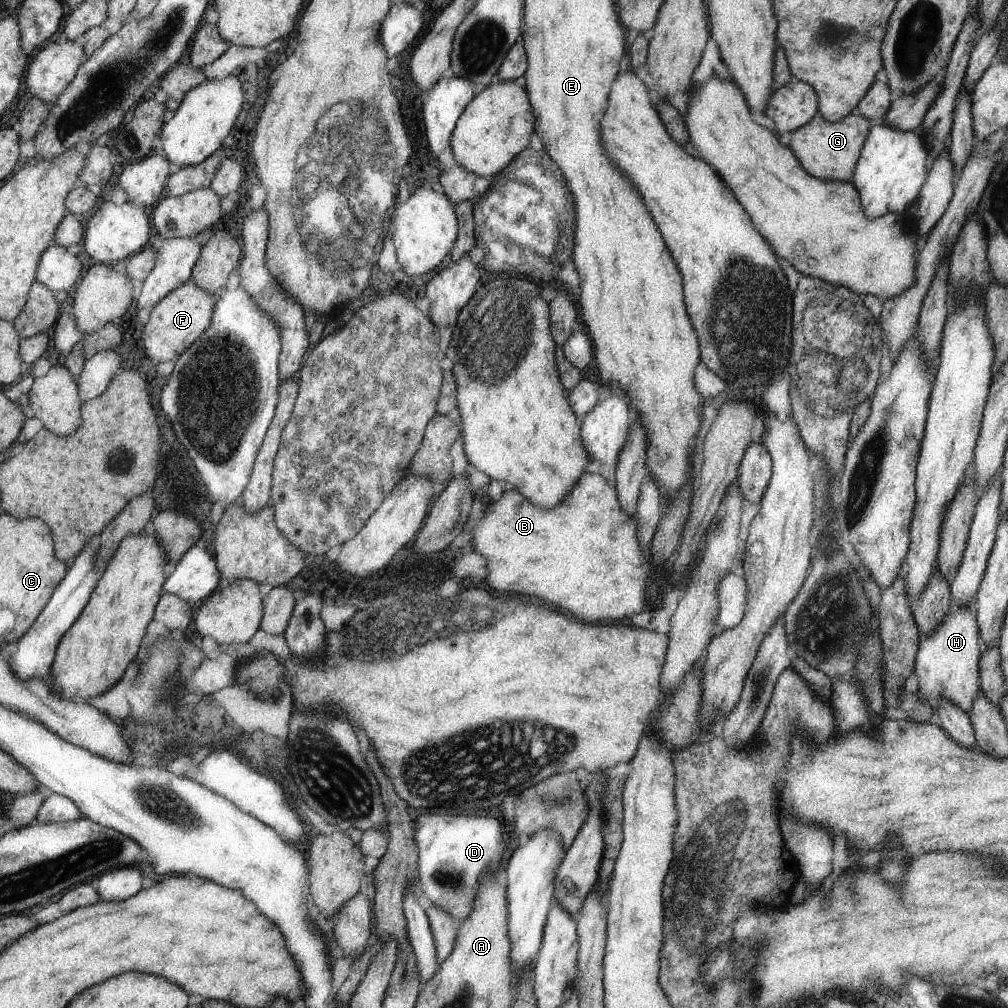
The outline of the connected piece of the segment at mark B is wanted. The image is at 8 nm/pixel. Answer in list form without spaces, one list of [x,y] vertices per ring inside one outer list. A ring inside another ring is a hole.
[[[584,472],[579,481],[576,482],[575,487],[572,487],[570,494],[572,494],[572,504],[570,504],[570,496],[568,496],[558,506],[554,506],[550,510],[536,508],[536,504],[528,502],[527,497],[514,488],[505,490],[497,501],[486,504],[487,507],[484,510],[484,515],[471,530],[473,535],[471,543],[473,543],[472,548],[474,548],[474,552],[482,554],[488,560],[488,564],[486,564],[486,568],[488,568],[486,582],[494,590],[498,590],[498,592],[514,592],[514,594],[528,594],[528,596],[542,598],[542,600],[546,600],[546,602],[550,602],[550,604],[554,604],[554,606],[558,606],[562,610],[572,612],[572,616],[588,620],[588,622],[604,622],[604,620],[630,618],[633,614],[646,611],[652,601],[658,600],[659,602],[659,598],[665,593],[665,590],[675,586],[675,581],[671,574],[672,570],[670,570],[670,566],[656,567],[651,562],[651,554],[646,553],[638,542],[638,522],[635,520],[635,516],[629,517],[620,508],[618,490],[613,485],[608,484],[606,479],[599,473]]]

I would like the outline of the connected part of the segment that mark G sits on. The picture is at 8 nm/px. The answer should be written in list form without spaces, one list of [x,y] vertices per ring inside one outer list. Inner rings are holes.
[[[856,112],[839,121],[827,121],[822,115],[816,115],[810,123],[791,132],[788,147],[798,157],[802,168],[816,178],[825,181],[852,182],[854,168],[858,166],[863,144],[871,132],[872,122]]]

